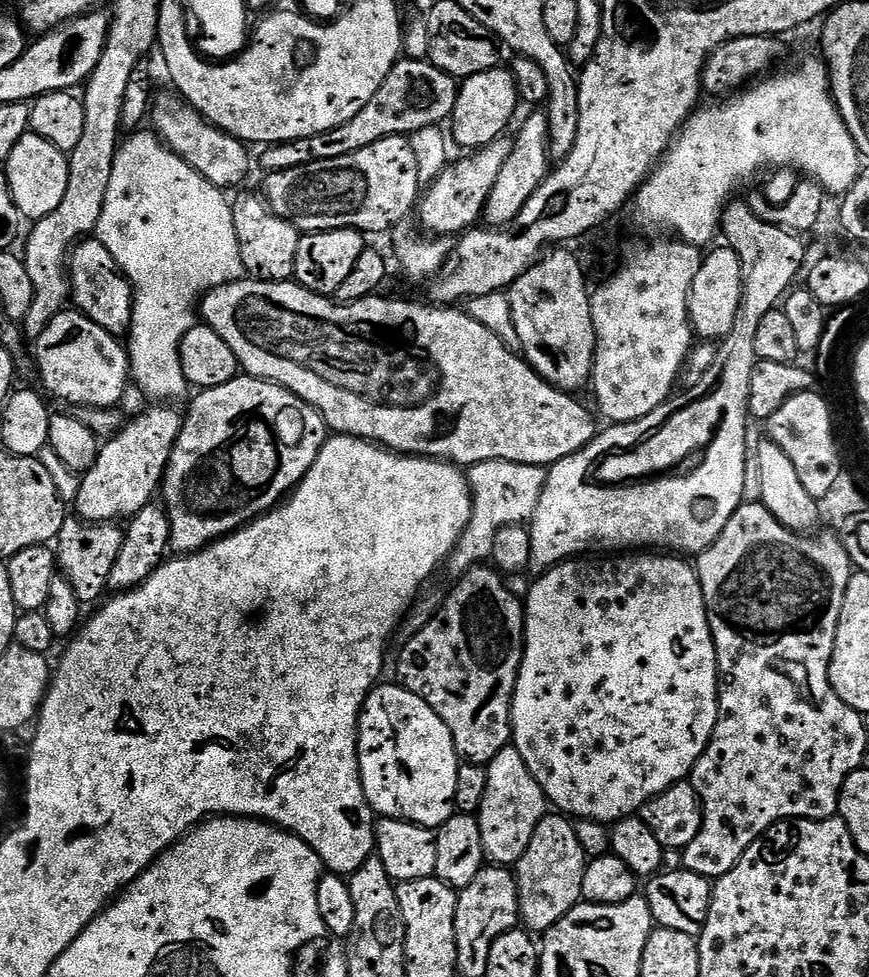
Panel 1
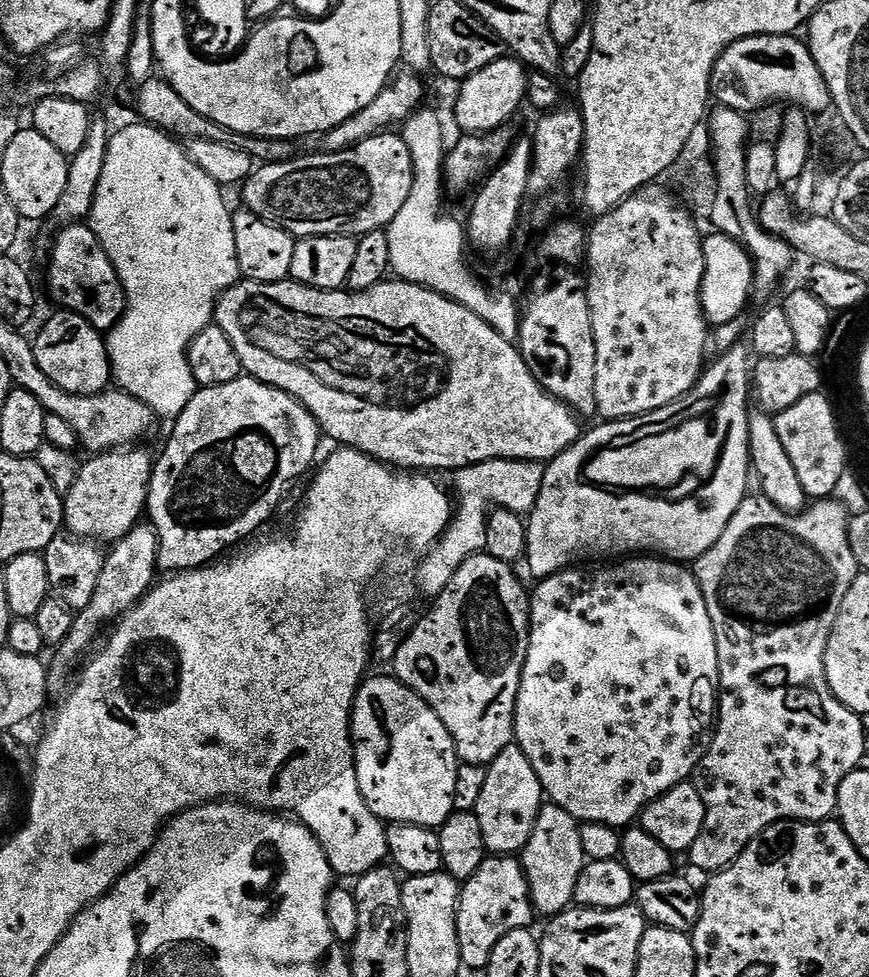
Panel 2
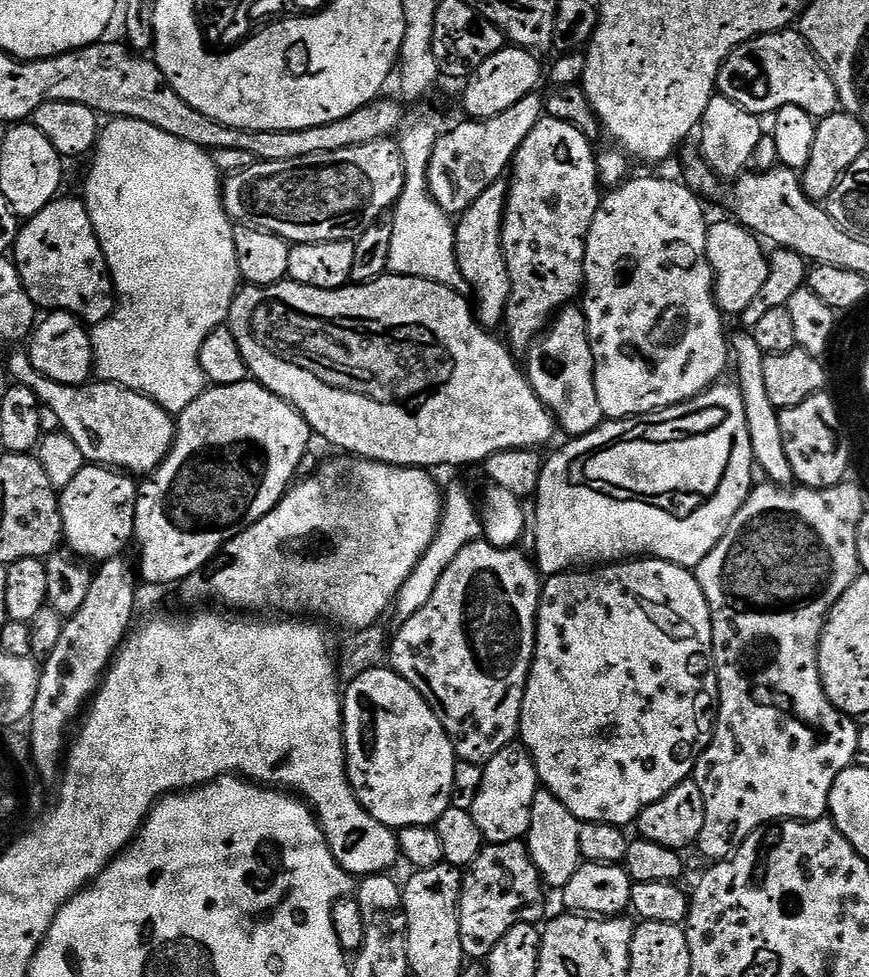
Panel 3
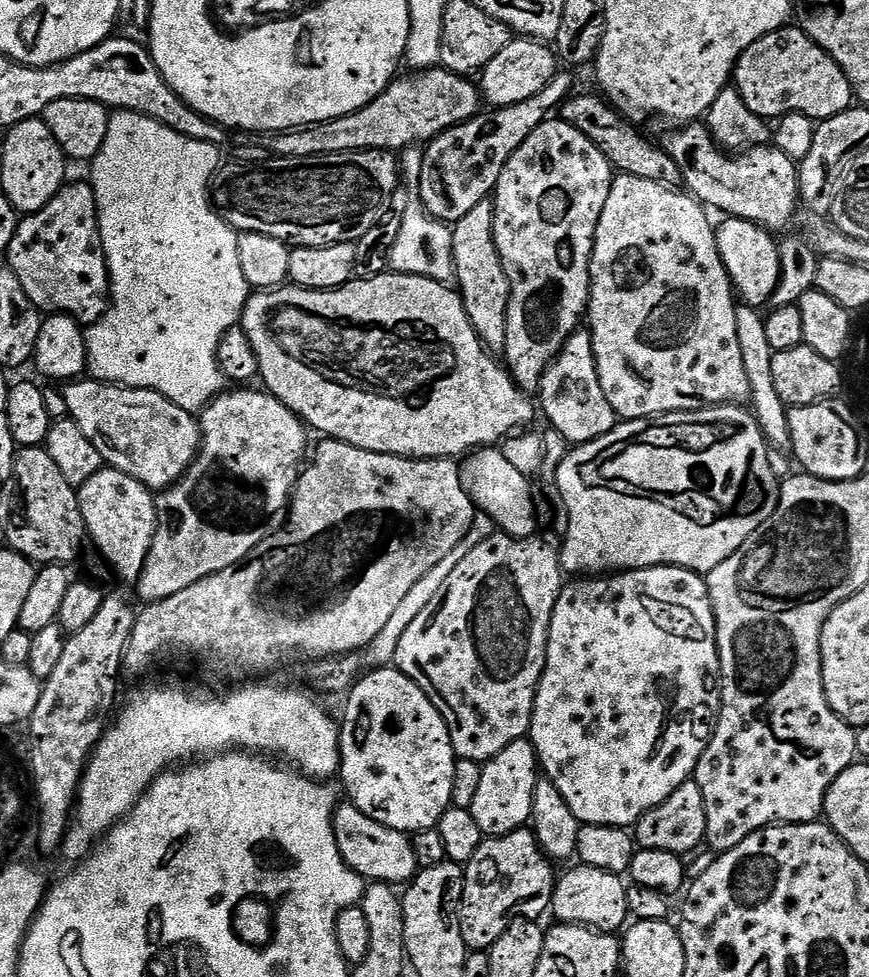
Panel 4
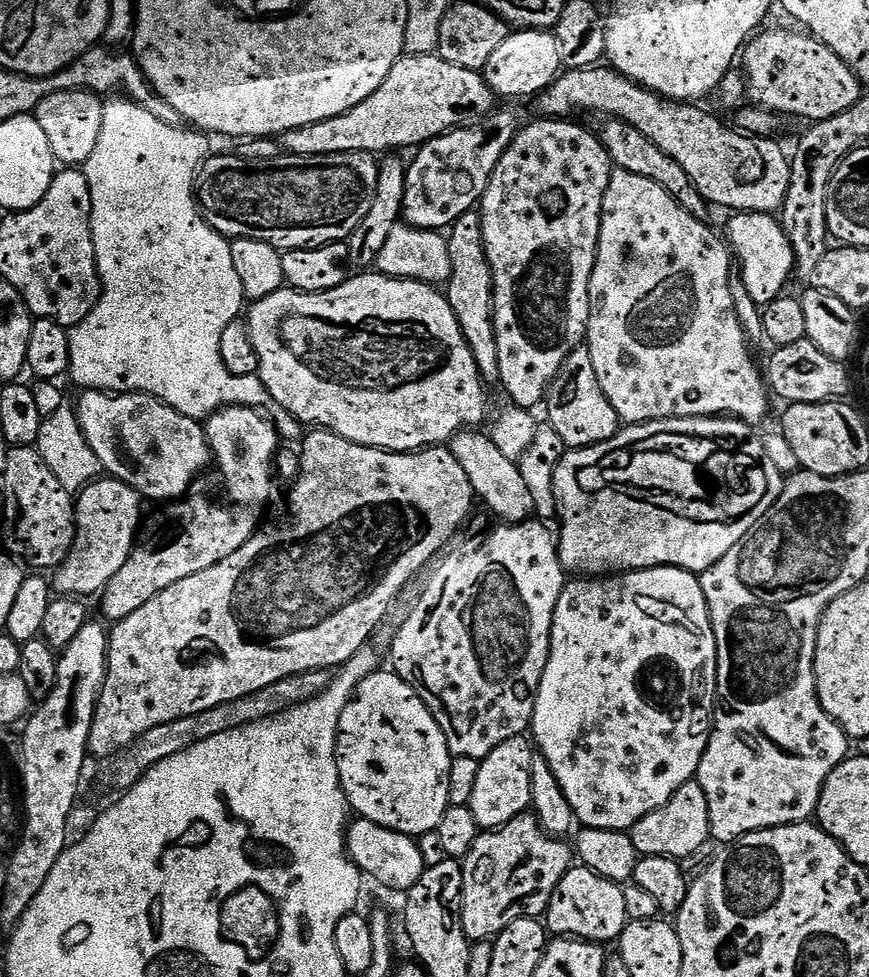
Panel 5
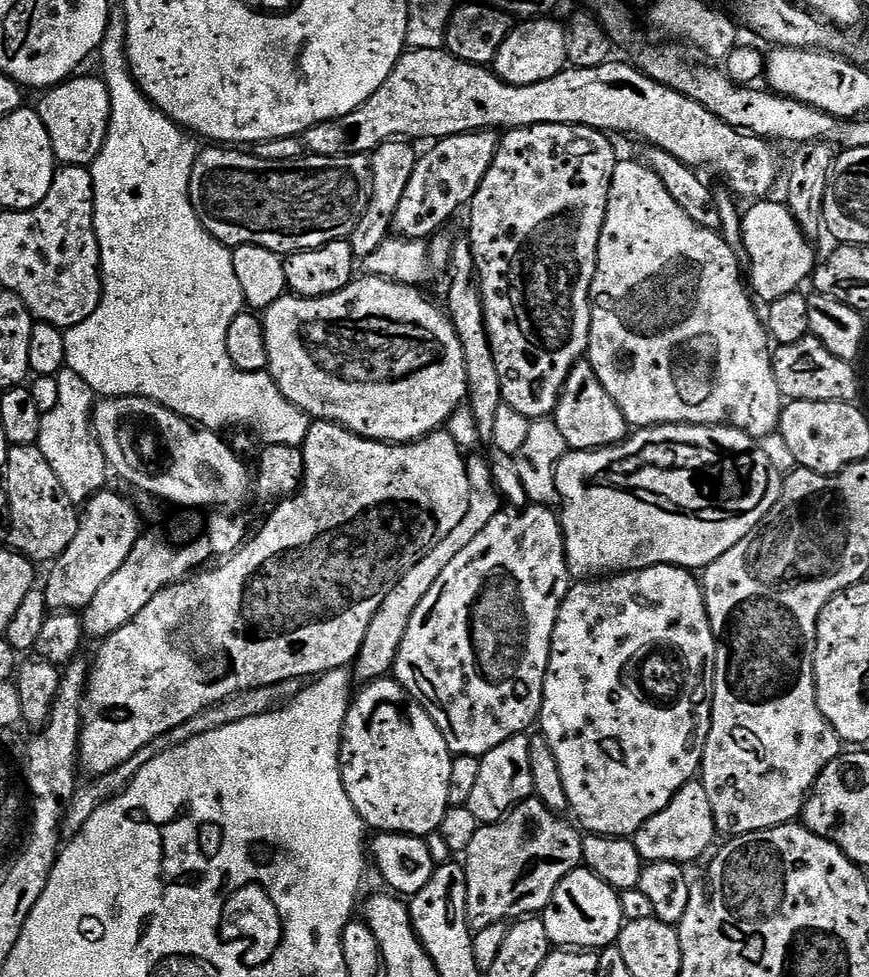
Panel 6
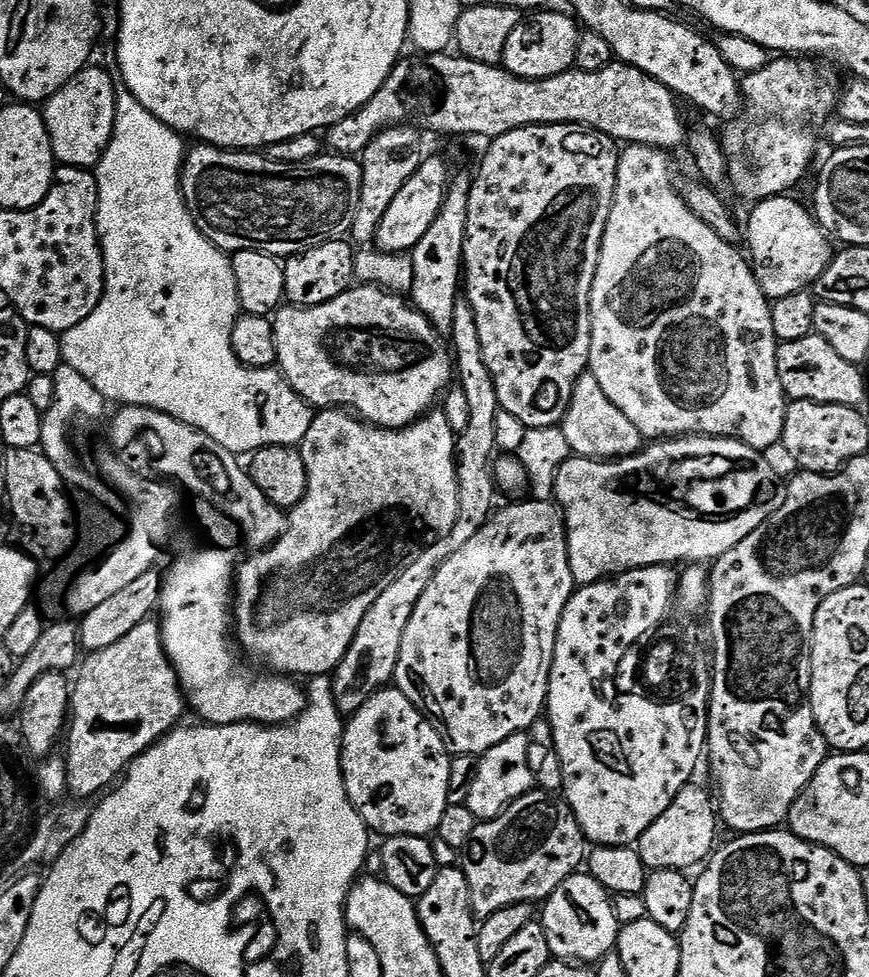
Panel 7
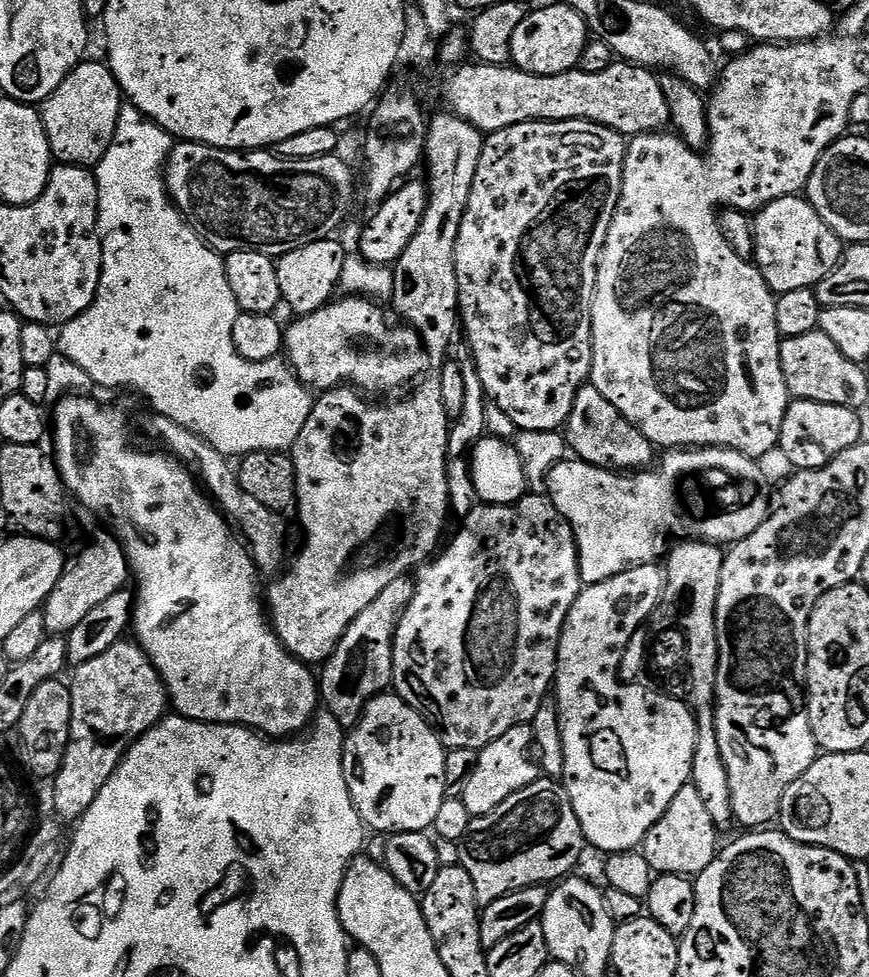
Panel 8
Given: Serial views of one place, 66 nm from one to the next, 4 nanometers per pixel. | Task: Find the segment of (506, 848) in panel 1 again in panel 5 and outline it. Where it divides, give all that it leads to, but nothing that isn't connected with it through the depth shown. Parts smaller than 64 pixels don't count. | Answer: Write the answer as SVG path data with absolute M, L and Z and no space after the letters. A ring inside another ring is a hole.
M523 735L502 742L502 746L490 750L490 754L480 761L478 779L474 781L474 794L468 803L476 819L477 829L501 828L506 826L506 822L525 815L531 809L530 766L533 755L533 741Z

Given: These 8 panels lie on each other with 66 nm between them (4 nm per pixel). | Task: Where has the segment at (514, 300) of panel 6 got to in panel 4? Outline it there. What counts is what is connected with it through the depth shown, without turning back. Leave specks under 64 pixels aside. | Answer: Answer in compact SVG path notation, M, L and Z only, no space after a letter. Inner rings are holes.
M549 118L537 126L530 134L530 138L526 138L526 142L522 142L522 146L518 146L518 150L514 150L510 154L510 158L498 178L495 193L491 197L492 205L496 208L494 210L494 246L498 246L498 258L502 258L502 270L506 270L506 278L510 282L508 317L506 318L506 346L502 360L508 373L512 376L512 381L526 393L532 394L539 389L544 372L552 365L556 355L564 349L565 342L576 333L585 319L588 310L588 295L592 285L590 278L592 251L596 245L596 231L598 230L598 222L602 218L602 210L606 206L606 198L610 198L610 186L613 179L614 169L612 163L606 158L606 154L602 154L602 150L598 150L598 146L594 146L594 142L590 142L590 138L586 138L586 134L582 134L582 130L578 130L573 124L568 124L559 118Z

